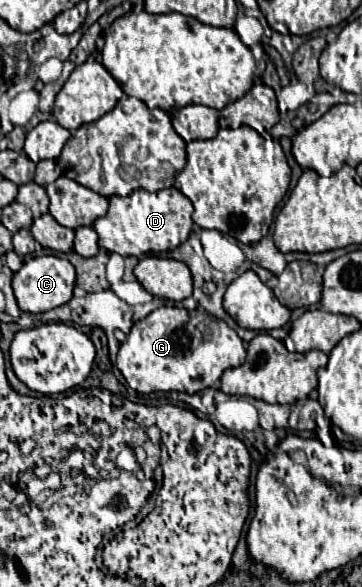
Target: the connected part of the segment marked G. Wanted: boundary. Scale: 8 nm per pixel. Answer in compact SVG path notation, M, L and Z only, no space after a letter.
M161 306L133 324L117 354L117 368L137 392L187 392L197 394L219 382L227 368L245 362L245 346L233 328L203 310Z

